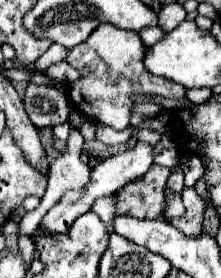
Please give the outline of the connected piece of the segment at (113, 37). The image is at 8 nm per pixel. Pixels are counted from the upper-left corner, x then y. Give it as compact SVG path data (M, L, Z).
M101 23L93 31L93 35L87 37L87 41L79 43L79 47L69 49L65 57L65 61L81 73L77 81L69 83L71 89L67 89L73 107L79 113L95 119L97 123L121 131L131 121L131 109L135 107L133 97L185 97L185 87L179 87L177 83L167 83L167 79L159 79L155 75L147 75L143 67L143 51L147 49L135 31L119 31L111 27L111 23Z

